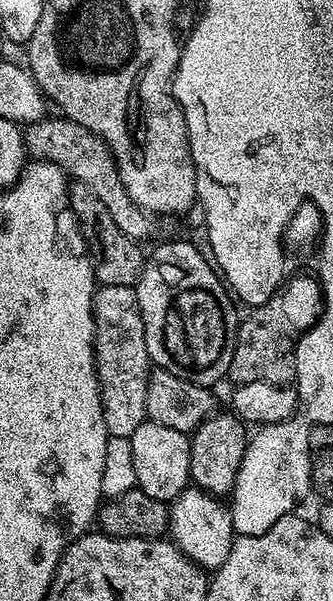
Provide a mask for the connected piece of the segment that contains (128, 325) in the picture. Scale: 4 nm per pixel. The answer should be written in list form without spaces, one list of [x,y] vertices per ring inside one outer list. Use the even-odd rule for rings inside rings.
[[[124,285],[99,286],[94,292],[94,371],[98,374],[98,392],[102,395],[102,416],[107,436],[129,439],[139,425],[147,422],[146,398],[151,370],[137,290]]]

